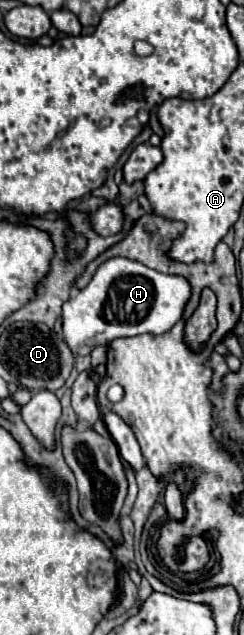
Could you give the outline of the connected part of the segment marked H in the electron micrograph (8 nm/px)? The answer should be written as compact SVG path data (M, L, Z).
M124 257L108 259L96 269L88 287L84 287L76 299L70 299L62 305L64 339L74 355L88 355L96 345L108 345L112 339L118 339L118 337L132 337L140 333L154 333L154 335L166 333L182 319L186 303L190 301L190 295L192 295L192 287L184 277L164 275L138 261L130 261Z

